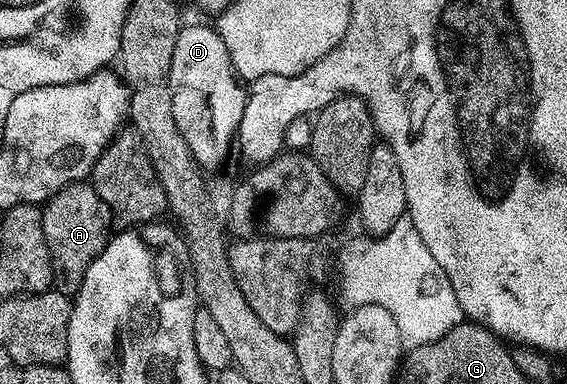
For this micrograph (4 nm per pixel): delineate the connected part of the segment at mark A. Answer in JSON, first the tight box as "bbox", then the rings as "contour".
{"bbox":[42,180,111,296],"contour":[[[84,180],[67,186],[47,199],[42,211],[45,240],[51,253],[54,289],[60,294],[74,296],[85,280],[85,272],[89,272],[89,264],[93,264],[93,260],[97,260],[97,256],[107,246],[107,222],[111,218],[111,209],[104,204],[101,196],[97,196],[90,181]]]}

